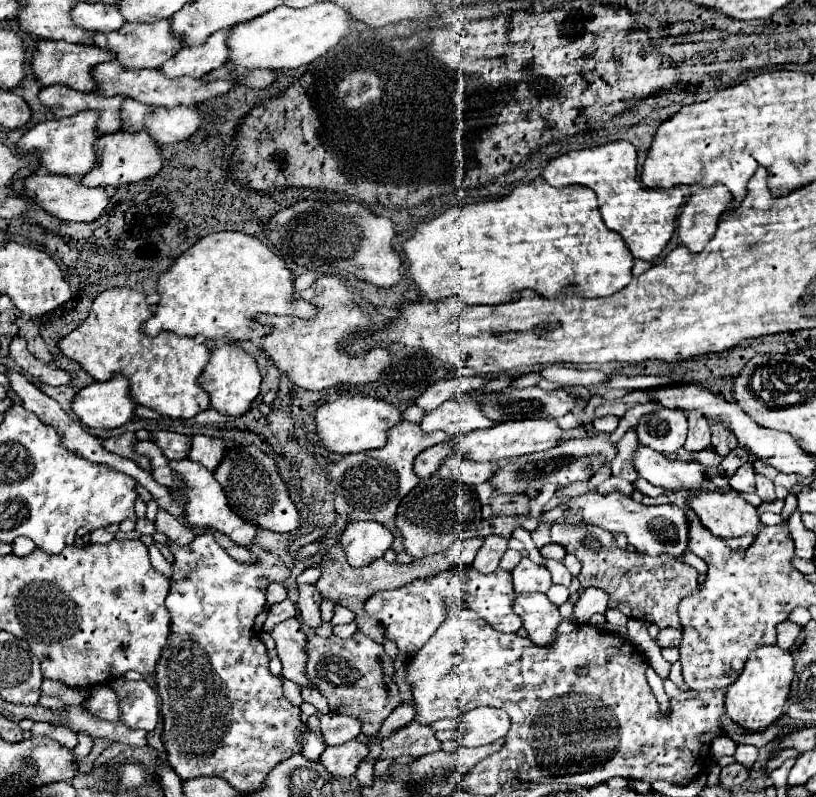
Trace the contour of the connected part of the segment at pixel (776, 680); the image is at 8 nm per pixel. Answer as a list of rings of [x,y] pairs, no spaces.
[[[777,644],[773,646],[757,646],[751,656],[747,658],[743,672],[737,676],[733,684],[727,686],[725,694],[725,706],[727,706],[727,716],[743,726],[745,730],[763,730],[771,726],[781,714],[783,706],[789,696],[789,686],[795,674],[795,660],[791,656],[791,650],[785,650]]]

